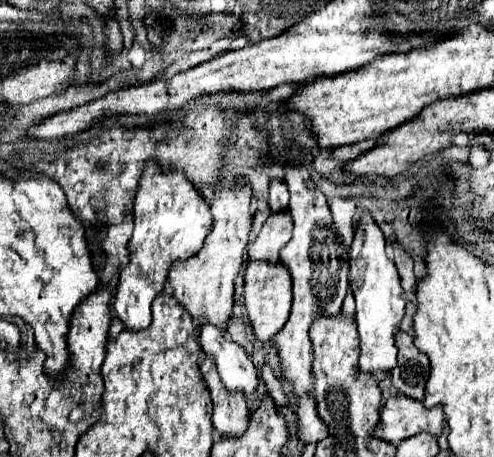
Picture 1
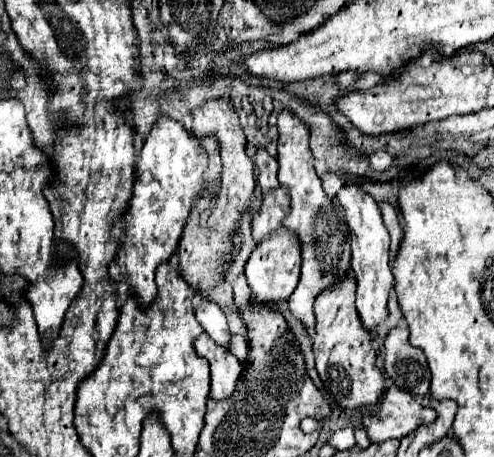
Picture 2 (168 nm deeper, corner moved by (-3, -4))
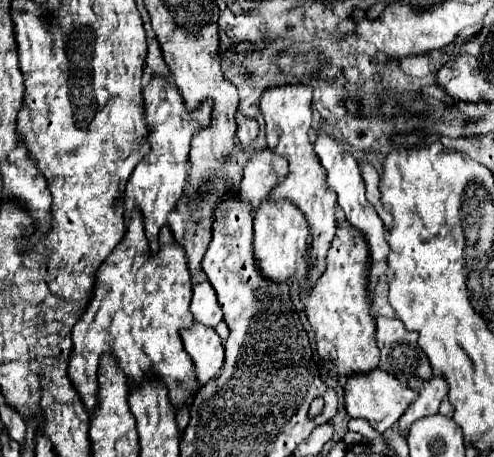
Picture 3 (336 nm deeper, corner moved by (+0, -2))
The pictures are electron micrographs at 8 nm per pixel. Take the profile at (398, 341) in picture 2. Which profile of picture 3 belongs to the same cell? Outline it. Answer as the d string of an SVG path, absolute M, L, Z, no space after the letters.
M378 317L376 319L376 343L380 349L380 369L394 375L402 385L408 385L412 377L422 381L432 379L428 357L416 343L418 333L406 331L400 319Z

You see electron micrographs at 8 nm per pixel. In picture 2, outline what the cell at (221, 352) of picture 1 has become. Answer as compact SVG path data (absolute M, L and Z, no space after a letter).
M201 299L197 309L195 309L195 319L201 323L201 327L209 333L209 337L227 347L229 339L231 339L231 331L227 327L227 321L225 321L225 313L221 311L221 307L209 299Z

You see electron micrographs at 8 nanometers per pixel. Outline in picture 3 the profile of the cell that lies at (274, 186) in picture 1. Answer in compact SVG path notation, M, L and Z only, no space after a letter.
M240 119L240 123L238 123L238 139L240 139L244 151L248 151L250 143L254 139L258 139L258 131L260 129L258 129L258 123L254 119Z

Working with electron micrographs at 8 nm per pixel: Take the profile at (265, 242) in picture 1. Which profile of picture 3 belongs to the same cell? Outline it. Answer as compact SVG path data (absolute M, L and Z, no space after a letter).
M264 149L250 153L250 163L244 169L240 183L240 199L252 207L252 211L264 203L270 191L286 177L288 163L284 157Z

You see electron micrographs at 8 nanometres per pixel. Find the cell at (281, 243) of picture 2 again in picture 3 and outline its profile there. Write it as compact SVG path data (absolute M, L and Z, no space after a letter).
M264 201L262 207L256 209L254 217L254 239L252 239L252 249L254 249L254 259L256 267L272 283L286 283L292 275L298 271L300 259L306 257L308 251L308 223L298 211L298 207L290 201Z

